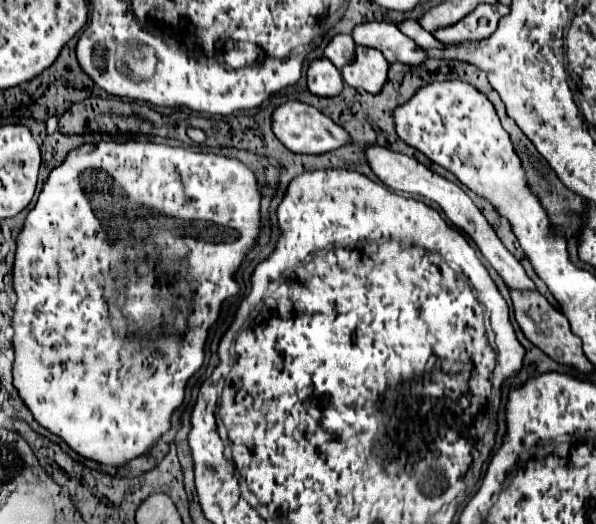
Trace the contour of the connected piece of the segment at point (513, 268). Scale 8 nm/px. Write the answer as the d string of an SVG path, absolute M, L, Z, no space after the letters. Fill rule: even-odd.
M370 144L364 148L364 160L366 164L372 168L372 172L392 190L396 192L408 192L408 194L418 194L434 204L440 206L440 210L446 214L446 218L460 230L464 230L478 246L478 250L482 252L482 256L492 264L492 268L502 276L502 280L506 282L506 286L516 288L516 290L528 290L534 288L534 282L526 276L524 268L520 266L520 262L502 246L500 238L496 236L494 228L488 224L488 220L482 216L482 212L474 206L474 202L470 200L470 196L454 182L442 178L440 174L428 170L424 164L420 164L416 158L392 152L390 148L382 148L378 144Z

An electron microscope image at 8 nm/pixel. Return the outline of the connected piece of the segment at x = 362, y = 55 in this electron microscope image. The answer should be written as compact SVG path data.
M356 46L354 60L342 68L342 78L352 88L378 94L386 82L386 72L388 62L378 50Z

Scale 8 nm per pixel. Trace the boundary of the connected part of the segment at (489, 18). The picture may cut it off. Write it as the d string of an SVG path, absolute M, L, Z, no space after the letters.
M482 4L476 6L470 14L466 14L456 24L438 28L432 34L440 42L454 42L454 44L468 42L468 40L482 40L496 30L498 20L506 16L508 10L510 8L504 4Z

